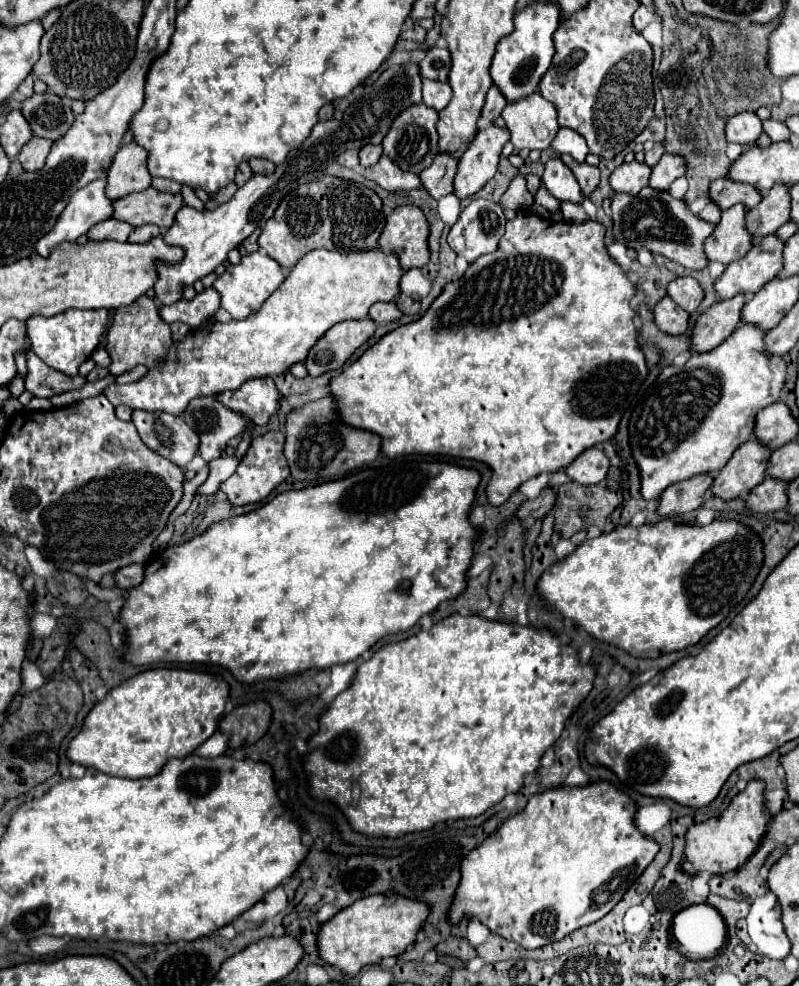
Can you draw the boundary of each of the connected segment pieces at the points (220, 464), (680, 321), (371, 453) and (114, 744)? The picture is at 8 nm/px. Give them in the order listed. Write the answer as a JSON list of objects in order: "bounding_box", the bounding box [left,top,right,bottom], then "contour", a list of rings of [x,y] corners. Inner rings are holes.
[{"bounding_box":[198,457,238,495],"contour":[[[218,457],[208,463],[210,473],[206,483],[198,489],[198,495],[212,495],[222,481],[226,481],[238,467],[238,457]]]},{"bounding_box":[652,297,688,335],"contour":[[[670,297],[660,299],[652,311],[654,311],[654,323],[660,331],[668,335],[680,335],[688,329],[688,313],[680,309]]]},{"bounding_box":[284,397,380,481],"contour":[[[332,397],[310,401],[300,413],[290,413],[286,419],[286,445],[284,455],[290,465],[290,475],[298,481],[340,479],[380,455],[380,437],[370,431],[358,431],[342,425],[336,417],[336,403]]]},{"bounding_box":[66,669,228,779],"contour":[[[150,669],[138,673],[118,687],[114,687],[102,701],[98,701],[90,713],[86,715],[82,729],[70,741],[66,749],[66,757],[72,763],[94,767],[98,771],[128,777],[128,779],[144,779],[160,773],[164,763],[172,757],[188,757],[194,749],[204,743],[218,725],[218,719],[224,713],[224,705],[228,701],[228,685],[214,675],[186,669]]]}]

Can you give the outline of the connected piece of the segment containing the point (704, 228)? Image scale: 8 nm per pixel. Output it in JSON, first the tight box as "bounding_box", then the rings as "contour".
{"bounding_box":[612,187,714,269],"contour":[[[644,187],[636,197],[618,193],[612,199],[612,223],[614,239],[634,251],[648,249],[650,253],[664,255],[688,269],[704,269],[708,265],[704,257],[704,239],[712,235],[714,225],[698,221],[696,215],[688,213],[684,201],[674,199],[668,191]]]}

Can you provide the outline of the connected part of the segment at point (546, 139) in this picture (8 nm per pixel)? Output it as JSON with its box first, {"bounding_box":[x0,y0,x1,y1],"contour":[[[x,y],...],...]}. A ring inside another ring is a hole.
{"bounding_box":[502,93,558,149],"contour":[[[540,93],[522,97],[504,107],[502,119],[510,131],[514,149],[548,149],[558,133],[556,107],[546,101]]]}

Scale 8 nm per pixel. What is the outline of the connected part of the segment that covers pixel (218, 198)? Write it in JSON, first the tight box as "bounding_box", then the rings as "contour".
{"bounding_box":[206,183,236,209],"contour":[[[230,183],[230,185],[226,185],[224,189],[220,189],[214,197],[210,197],[210,201],[206,203],[206,209],[216,209],[218,205],[222,205],[222,203],[226,203],[228,199],[232,199],[232,195],[236,193],[236,183]]]}

